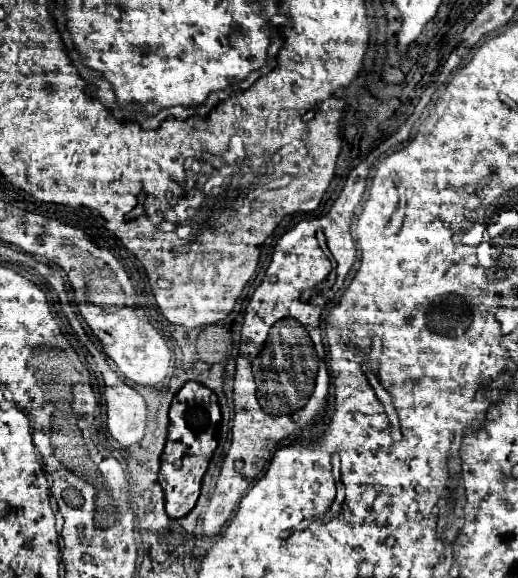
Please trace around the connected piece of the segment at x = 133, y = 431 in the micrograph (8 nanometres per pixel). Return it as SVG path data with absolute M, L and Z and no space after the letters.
M104 359L98 361L98 365L100 365L100 371L104 375L104 397L106 397L106 407L108 407L108 431L122 447L136 445L146 433L146 419L148 419L146 401L134 387L126 385L124 379Z

